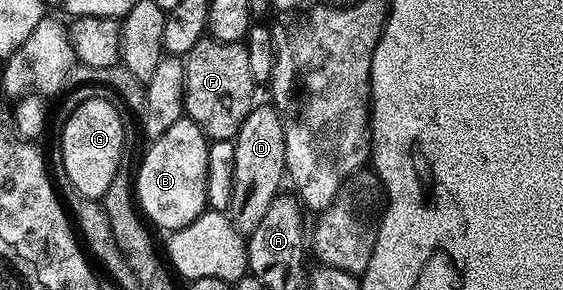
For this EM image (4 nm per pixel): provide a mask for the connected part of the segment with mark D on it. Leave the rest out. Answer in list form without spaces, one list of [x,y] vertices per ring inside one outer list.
[[[255,104],[234,138],[234,190],[228,215],[236,228],[244,235],[258,227],[269,204],[281,190],[286,173],[285,131],[274,105]]]

